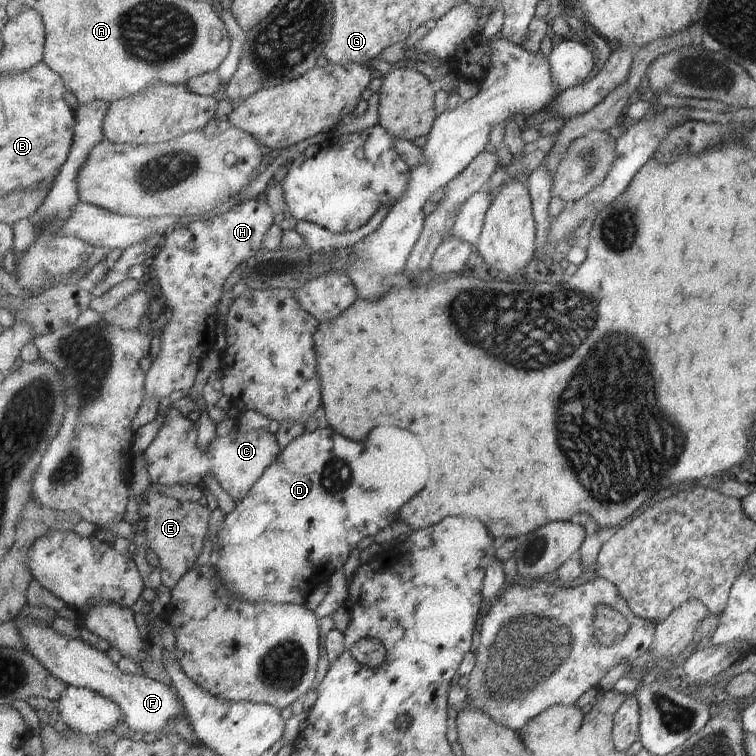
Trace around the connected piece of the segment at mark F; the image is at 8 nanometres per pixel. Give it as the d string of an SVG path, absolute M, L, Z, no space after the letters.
M21 617L16 622L23 642L27 644L29 652L41 665L68 685L93 689L114 700L121 708L123 719L131 731L156 732L158 736L161 736L161 730L167 726L169 718L181 712L183 702L175 689L165 683L153 680L145 674L124 673L118 667L118 663L113 662L105 652L101 652L84 640L61 634L43 622L37 622L37 620L27 622Z

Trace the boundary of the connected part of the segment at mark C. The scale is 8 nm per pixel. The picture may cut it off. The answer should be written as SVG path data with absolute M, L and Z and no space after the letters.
M172 409L166 412L163 425L144 451L151 484L194 484L202 488L203 478L211 472L223 490L235 502L240 502L280 455L275 433L267 432L266 428L246 431L244 424L236 420L233 430L226 436L215 437L207 452L197 446L197 428L193 417L185 417L181 412Z

